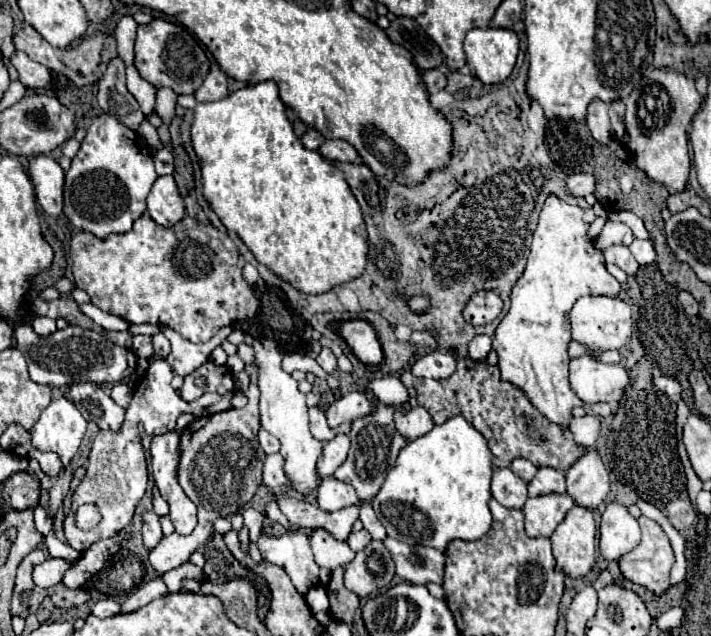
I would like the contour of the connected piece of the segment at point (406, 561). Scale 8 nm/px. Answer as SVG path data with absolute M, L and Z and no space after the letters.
M385 538L383 542L395 562L399 578L411 584L441 584L445 568L443 552L433 550L431 546L409 546L395 538Z

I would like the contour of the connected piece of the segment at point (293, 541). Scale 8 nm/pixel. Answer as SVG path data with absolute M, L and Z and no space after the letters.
M265 534L259 538L257 546L265 560L281 566L289 574L301 596L305 596L309 588L319 584L319 566L313 560L313 552L305 534Z

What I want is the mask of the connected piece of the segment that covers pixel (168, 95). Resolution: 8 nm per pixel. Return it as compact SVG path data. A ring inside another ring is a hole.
M157 88L157 104L155 104L155 112L161 116L163 124L169 126L171 118L175 116L175 100L177 94L169 88Z

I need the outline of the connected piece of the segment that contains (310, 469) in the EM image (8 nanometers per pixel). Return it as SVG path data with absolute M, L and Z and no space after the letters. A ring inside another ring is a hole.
M255 338L253 342L255 350L255 364L259 368L259 390L261 390L261 426L273 434L281 442L279 454L285 460L285 476L293 484L295 492L301 496L311 496L319 482L321 476L317 474L317 458L321 456L323 442L315 440L313 434L309 432L309 420L307 420L307 406L305 406L305 394L299 392L297 380L281 370L281 350L273 340L267 338Z

